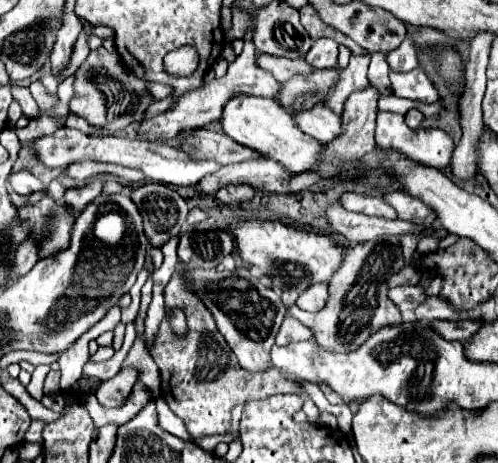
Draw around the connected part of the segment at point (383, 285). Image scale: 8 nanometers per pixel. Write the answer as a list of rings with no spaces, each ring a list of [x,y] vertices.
[[[400,235],[384,237],[380,241],[366,241],[346,249],[344,263],[340,271],[330,281],[330,297],[324,309],[318,313],[300,311],[296,305],[290,307],[290,313],[304,325],[314,331],[318,343],[330,351],[354,351],[364,339],[384,323],[400,323],[400,309],[388,297],[388,279],[404,267],[404,255],[400,247]]]

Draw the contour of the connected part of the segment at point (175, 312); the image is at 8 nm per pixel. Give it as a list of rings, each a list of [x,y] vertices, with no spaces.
[[[172,309],[170,315],[168,315],[168,323],[170,323],[170,327],[172,327],[172,331],[176,335],[184,335],[186,333],[186,317],[184,317],[182,309]]]

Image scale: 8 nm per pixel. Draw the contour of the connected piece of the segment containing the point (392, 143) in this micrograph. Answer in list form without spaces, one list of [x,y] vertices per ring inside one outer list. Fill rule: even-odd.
[[[378,113],[376,143],[380,147],[382,139],[388,147],[396,147],[406,157],[436,169],[444,169],[454,151],[454,139],[450,133],[438,127],[410,129],[398,113]]]

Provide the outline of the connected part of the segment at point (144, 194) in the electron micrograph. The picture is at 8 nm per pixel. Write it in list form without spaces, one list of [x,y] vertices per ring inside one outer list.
[[[150,183],[132,189],[130,199],[144,219],[144,233],[152,247],[160,249],[168,237],[180,233],[188,215],[188,205],[174,189]]]

